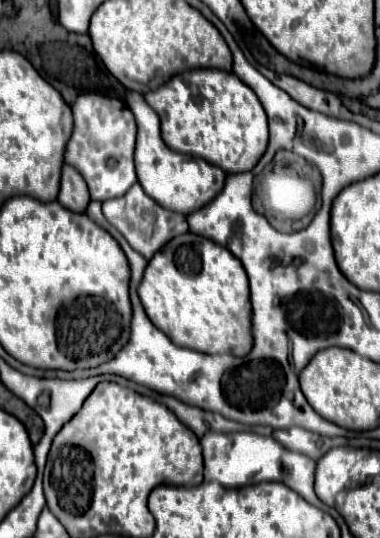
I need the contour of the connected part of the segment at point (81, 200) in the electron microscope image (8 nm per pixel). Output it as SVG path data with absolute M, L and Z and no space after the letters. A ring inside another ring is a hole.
M64 165L64 169L62 169L62 185L60 185L58 203L74 213L84 213L86 205L90 203L90 193L88 193L86 181L70 165Z

